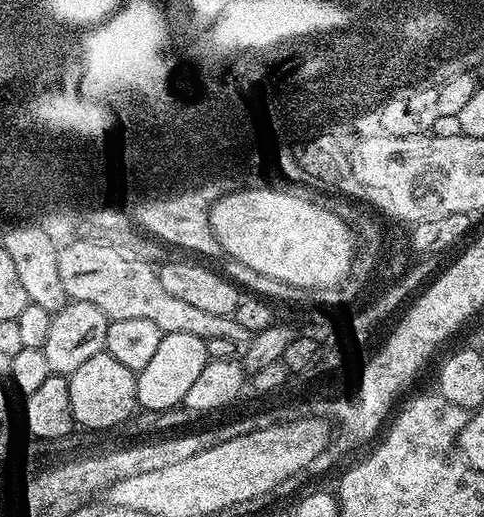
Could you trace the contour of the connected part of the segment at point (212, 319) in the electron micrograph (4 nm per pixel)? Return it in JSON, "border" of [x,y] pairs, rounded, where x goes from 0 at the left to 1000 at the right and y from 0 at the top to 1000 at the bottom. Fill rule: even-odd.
{"border":[[[188,458],[176,464],[149,468],[126,482],[126,501],[120,511],[126,549],[149,582],[176,582],[196,588],[200,600],[215,605],[227,621],[258,621],[273,615],[306,615],[337,644],[407,646],[426,662],[432,654],[467,654],[494,669],[510,663],[523,648],[517,629],[490,623],[479,611],[426,605],[407,592],[380,584],[349,569],[331,545],[320,515],[304,507],[298,495],[258,476],[213,468],[215,462]]]}

